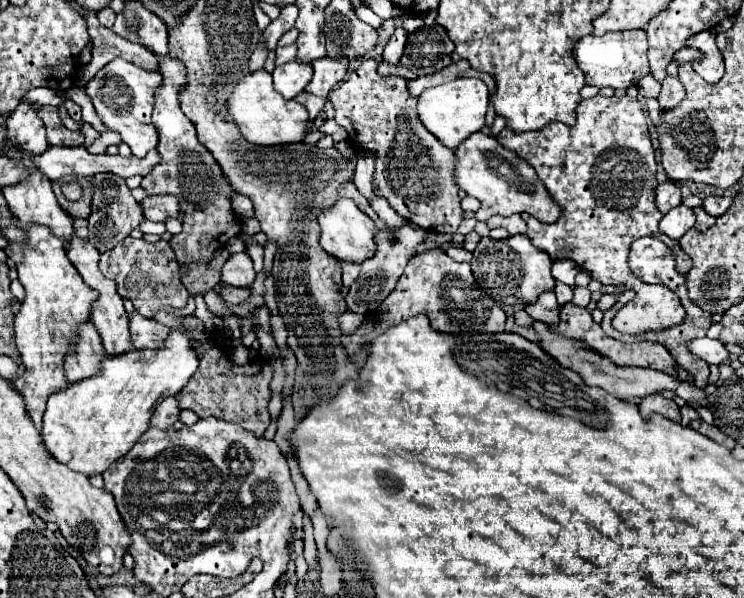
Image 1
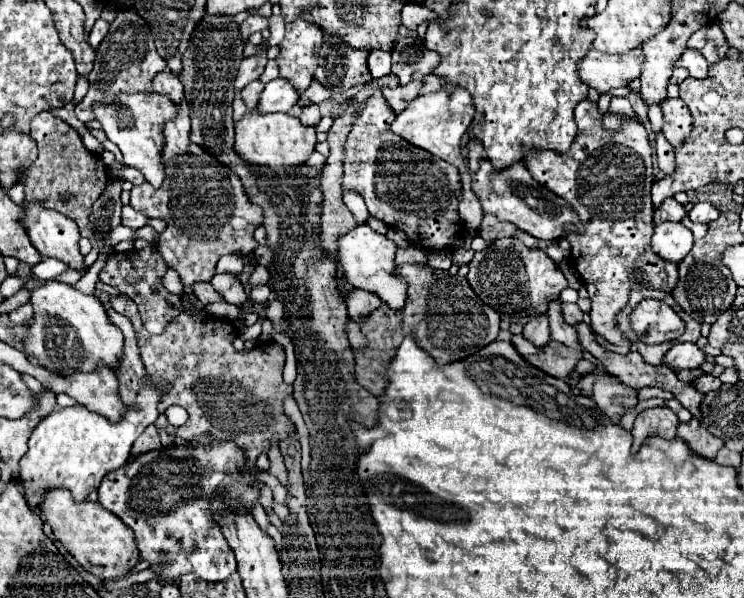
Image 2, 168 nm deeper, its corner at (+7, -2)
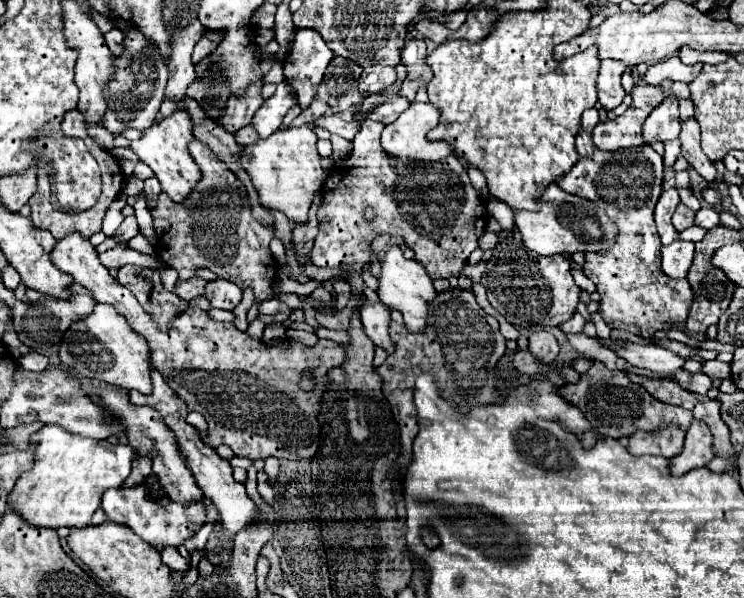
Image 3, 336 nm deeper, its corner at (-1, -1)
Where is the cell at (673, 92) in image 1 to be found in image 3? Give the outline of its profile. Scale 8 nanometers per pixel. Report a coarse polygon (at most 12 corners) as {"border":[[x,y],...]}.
{"border":[[694,117],[682,123],[682,157],[704,181],[716,179],[716,167],[700,149]]}

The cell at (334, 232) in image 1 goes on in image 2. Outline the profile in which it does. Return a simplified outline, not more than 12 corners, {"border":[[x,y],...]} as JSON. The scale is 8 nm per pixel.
{"border":[[370,226],[338,238],[344,278],[402,310],[398,246]]}

